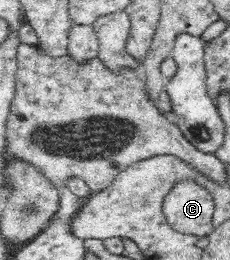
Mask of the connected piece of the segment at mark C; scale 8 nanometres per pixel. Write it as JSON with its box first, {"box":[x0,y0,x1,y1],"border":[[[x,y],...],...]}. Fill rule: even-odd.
{"box":[162,180,213,237],"border":[[[179,180],[162,203],[167,223],[177,232],[208,237],[213,226],[213,196],[195,180]]]}

